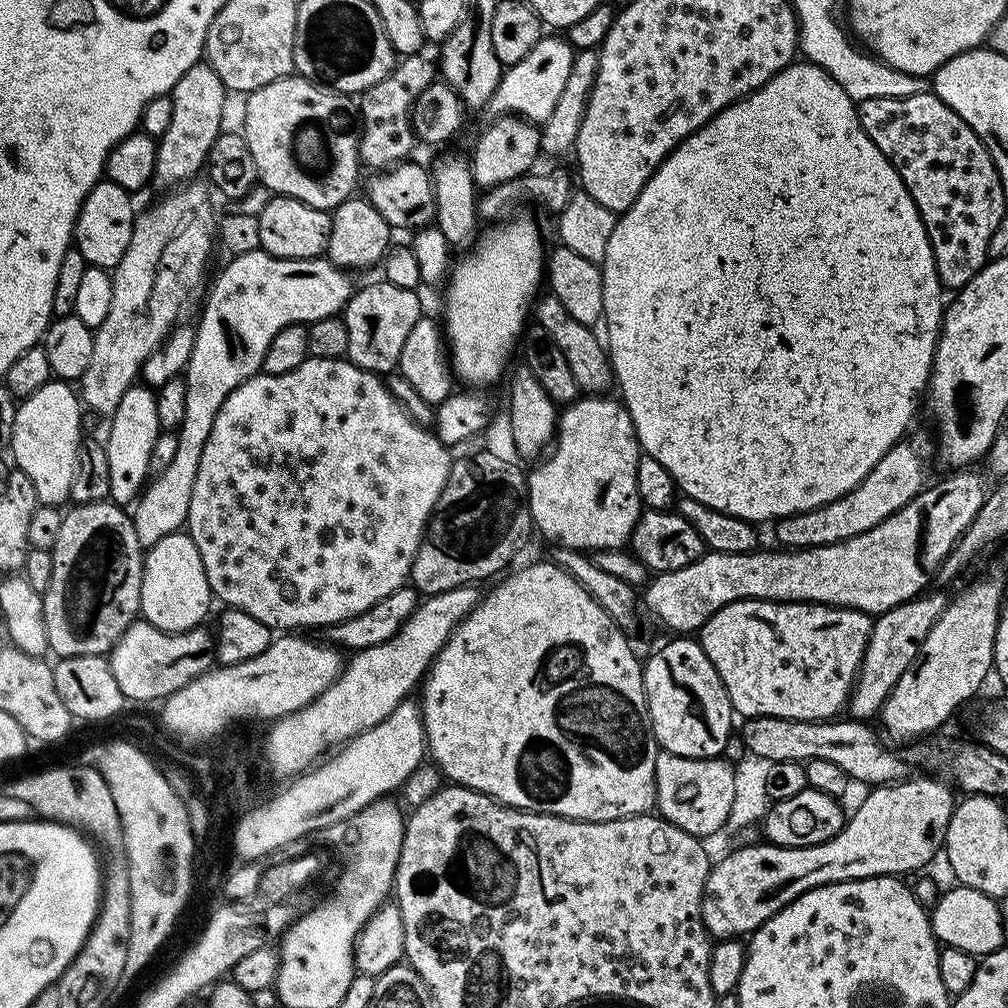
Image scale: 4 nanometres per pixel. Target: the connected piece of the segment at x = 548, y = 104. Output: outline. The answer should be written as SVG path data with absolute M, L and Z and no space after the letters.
M556 34L545 35L536 43L534 50L522 58L522 62L514 62L507 65L500 73L500 81L490 98L487 111L493 117L497 116L522 116L539 126L554 111L554 105L558 103L558 97L562 94L566 78L570 75L570 66L574 49L567 39Z

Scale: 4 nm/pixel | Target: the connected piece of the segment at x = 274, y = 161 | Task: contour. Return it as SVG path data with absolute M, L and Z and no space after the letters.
M299 74L285 76L282 80L275 80L266 86L262 86L257 92L247 93L246 100L248 105L244 108L244 128L242 134L246 138L246 142L250 146L250 154L254 154L254 162L258 166L258 174L260 175L259 183L265 184L269 188L269 193L278 196L289 196L295 200L306 202L315 208L323 208L325 210L335 210L343 200L349 199L353 195L352 192L356 188L356 179L362 173L362 165L360 163L360 137L357 129L352 129L352 120L354 124L354 100L351 95L331 91L321 85L314 84L310 80L304 79Z

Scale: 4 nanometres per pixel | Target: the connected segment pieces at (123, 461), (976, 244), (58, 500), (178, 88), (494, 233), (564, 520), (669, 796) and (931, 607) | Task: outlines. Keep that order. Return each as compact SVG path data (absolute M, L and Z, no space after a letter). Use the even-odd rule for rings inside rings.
M133 386L122 394L118 410L111 416L108 428L108 461L110 462L109 497L121 506L128 506L140 496L149 479L151 451L155 439L161 434L156 407L156 392L147 386Z
M932 90L910 94L909 97L866 98L857 103L856 113L870 142L882 150L890 166L894 166L898 178L902 178L910 198L914 198L914 206L930 238L941 285L948 290L964 288L966 282L970 282L970 278L974 278L974 274L982 271L988 263L990 238L994 238L994 230L998 230L998 222L1002 222L1006 214L1006 190L988 148L970 125L954 114L954 110L950 110L950 106L946 106L946 102L942 102Z
M59 378L49 380L34 390L34 394L19 401L10 456L15 467L20 468L30 482L34 482L40 504L60 506L70 497L70 482L74 482L74 466L82 443L80 412L82 401L77 389Z
M206 62L190 66L182 78L178 78L170 93L174 102L174 115L170 118L170 130L158 138L156 165L152 175L155 187L172 190L191 181L196 171L205 167L210 146L220 136L224 120L224 96L226 89L222 78Z
M519 216L485 227L488 229L461 255L465 256L451 265L443 285L442 332L450 353L450 371L468 386L492 384L509 371L508 359L521 343L546 276L546 247L540 241L540 228Z
M588 394L583 398L573 400L571 404L567 405L559 413L558 427L550 451L535 465L537 468L532 473L530 471L527 473L528 505L530 506L535 531L537 533L540 531L546 539L552 540L553 545L565 544L568 548L579 548L581 550L591 550L592 552L606 550L607 548L624 548L631 541L632 531L640 517L642 505L638 494L638 486L636 485L636 471L638 470L642 449L639 440L636 438L636 431L632 425L628 409L624 407L619 399L607 400L608 398L604 394Z
M661 751L656 757L655 811L691 836L714 834L734 805L734 776L733 765L724 759L695 760Z
M940 592L921 594L914 600L879 613L875 617L872 633L868 639L868 649L860 663L858 679L850 697L850 712L856 718L872 718L879 713L888 695L894 690L898 678L906 674L908 668L915 665L922 642L926 642L926 634L930 634L930 626L944 613L946 596ZM872 716L872 717L868 717Z

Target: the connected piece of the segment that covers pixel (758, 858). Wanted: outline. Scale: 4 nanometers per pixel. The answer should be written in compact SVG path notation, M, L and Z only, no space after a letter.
M920 774L915 778L901 780L895 784L881 784L873 787L872 792L860 804L860 809L856 813L849 815L844 822L844 828L838 830L838 834L834 834L834 838L830 838L826 842L822 842L818 846L802 846L801 848L780 848L777 844L767 842L759 842L760 844L748 844L745 848L740 846L733 847L728 857L722 859L722 862L713 864L706 878L706 886L704 887L704 897L702 898L702 922L706 926L708 935L716 940L730 940L733 938L744 938L756 931L758 926L765 924L774 914L778 914L778 910L782 910L790 902L794 902L794 898L798 898L802 894L806 894L810 890L814 890L823 884L837 884L838 882L846 882L847 880L861 880L862 878L870 878L871 876L894 876L899 877L900 872L916 872L919 868L924 868L938 853L943 849L944 839L946 838L946 830L950 826L950 818L952 817L952 809L954 807L954 799L952 800L953 789L947 783L943 784L943 779L933 778L928 774Z

